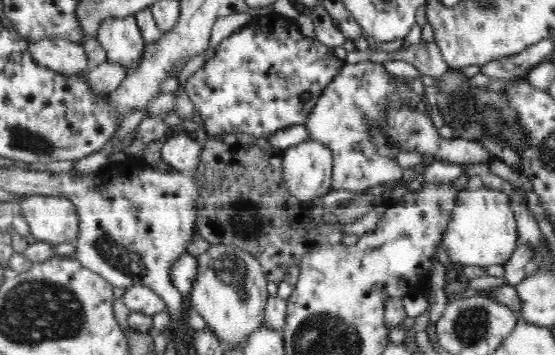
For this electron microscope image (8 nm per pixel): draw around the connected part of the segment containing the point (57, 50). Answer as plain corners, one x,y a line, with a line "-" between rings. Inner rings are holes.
55,37
30,41
28,51
33,60
63,75
87,71
87,57
83,45

